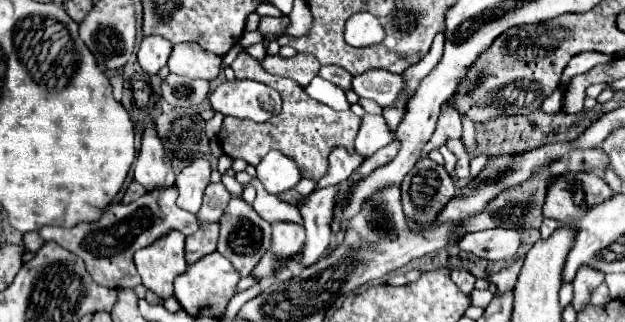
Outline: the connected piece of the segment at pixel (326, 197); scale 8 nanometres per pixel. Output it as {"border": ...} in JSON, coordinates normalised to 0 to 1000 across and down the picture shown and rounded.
{"border":[[[525,578],[518,590],[502,590],[499,602],[480,615],[474,627],[477,658],[483,665],[486,708],[490,708],[490,758],[483,826],[509,814],[518,795],[518,776],[531,758],[531,646],[544,578]]]}

